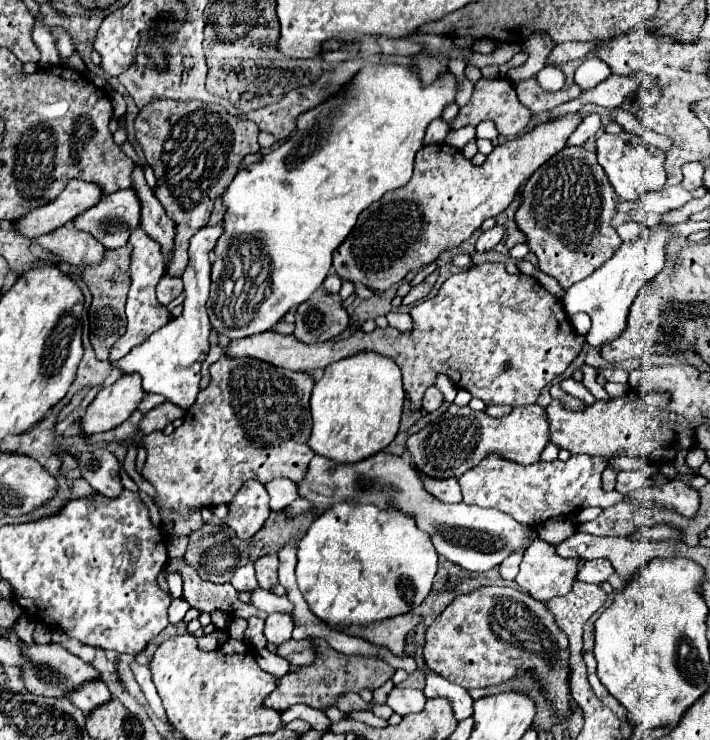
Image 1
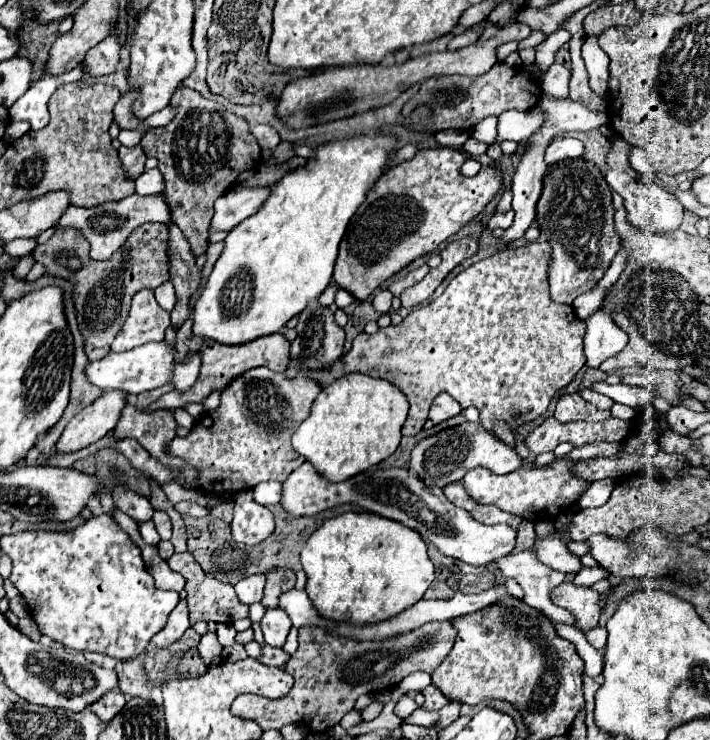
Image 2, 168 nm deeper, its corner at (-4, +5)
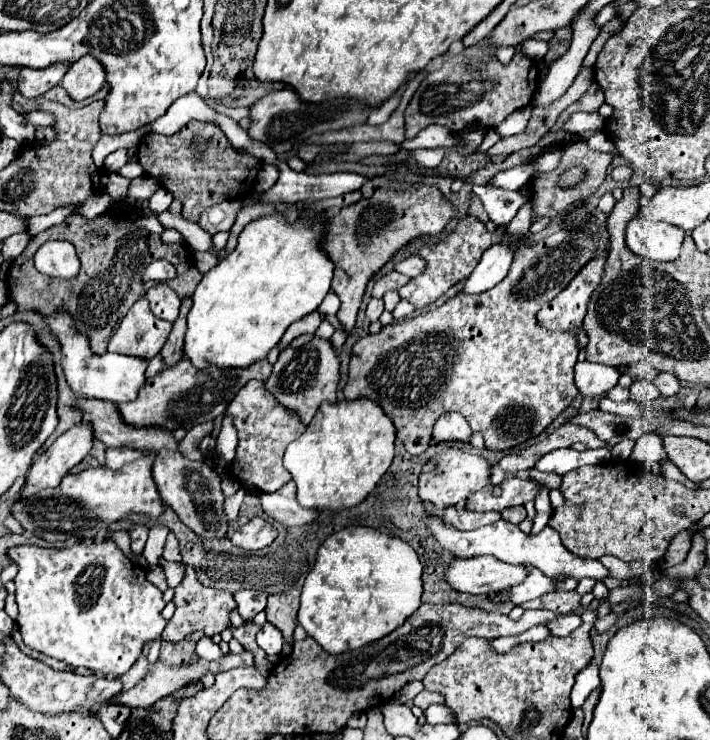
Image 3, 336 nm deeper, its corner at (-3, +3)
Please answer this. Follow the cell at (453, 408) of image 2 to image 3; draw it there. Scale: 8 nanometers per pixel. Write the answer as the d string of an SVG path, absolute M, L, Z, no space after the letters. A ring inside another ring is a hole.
M446 412L444 416L440 416L434 424L434 440L442 442L442 440L458 440L458 442L470 442L472 430L470 424L466 422L466 418L458 412Z

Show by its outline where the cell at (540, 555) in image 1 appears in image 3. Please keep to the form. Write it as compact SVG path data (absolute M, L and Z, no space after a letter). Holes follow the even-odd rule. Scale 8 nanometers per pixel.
M478 556L478 558L454 558L450 570L446 572L446 580L454 590L468 594L486 594L500 592L514 584L520 584L528 576L524 566L506 564L494 556Z

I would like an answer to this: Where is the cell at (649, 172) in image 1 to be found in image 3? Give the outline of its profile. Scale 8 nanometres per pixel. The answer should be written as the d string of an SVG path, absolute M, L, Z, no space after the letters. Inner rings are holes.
M636 216L626 226L626 244L640 256L650 260L676 260L686 232L668 222L652 222L646 216Z

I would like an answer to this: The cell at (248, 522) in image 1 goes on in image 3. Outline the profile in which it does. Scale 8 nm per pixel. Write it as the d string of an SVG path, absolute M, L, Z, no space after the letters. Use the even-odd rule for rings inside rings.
M254 516L250 518L250 522L246 526L240 526L234 534L232 534L232 544L240 546L244 550L260 550L266 548L268 544L274 542L274 538L278 536L278 532L274 530L274 526L270 526L266 520Z

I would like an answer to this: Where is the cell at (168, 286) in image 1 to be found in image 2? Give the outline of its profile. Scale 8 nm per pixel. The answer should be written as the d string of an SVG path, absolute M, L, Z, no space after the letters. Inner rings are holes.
M163 282L159 288L155 288L155 298L159 302L159 306L167 312L173 310L177 298L175 298L175 288L171 286L171 282Z

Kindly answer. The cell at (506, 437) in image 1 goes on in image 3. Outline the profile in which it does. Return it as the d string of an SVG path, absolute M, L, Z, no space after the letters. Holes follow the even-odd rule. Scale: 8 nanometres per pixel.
M450 446L422 466L418 478L418 490L420 498L424 502L432 502L434 510L438 512L450 504L464 502L470 496L470 492L482 490L488 482L490 482L490 462L482 454L470 454L458 446Z

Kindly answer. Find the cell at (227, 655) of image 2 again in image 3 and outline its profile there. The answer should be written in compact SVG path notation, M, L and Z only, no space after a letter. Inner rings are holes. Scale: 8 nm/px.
M202 636L202 638L198 640L196 654L198 654L200 658L206 658L206 660L220 660L222 656L226 656L226 654L220 650L220 646L218 646L212 638L208 638L208 636Z

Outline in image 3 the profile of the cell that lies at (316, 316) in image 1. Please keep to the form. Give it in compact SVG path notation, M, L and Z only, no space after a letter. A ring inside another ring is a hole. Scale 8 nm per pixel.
M314 334L312 340L302 348L288 346L286 350L280 352L272 376L266 380L266 390L270 390L270 394L274 394L282 404L286 404L286 408L296 412L304 424L308 424L322 402L336 400L338 370L340 370L340 360L338 360L338 352L332 348L332 342Z

